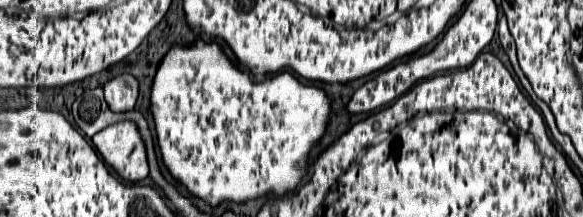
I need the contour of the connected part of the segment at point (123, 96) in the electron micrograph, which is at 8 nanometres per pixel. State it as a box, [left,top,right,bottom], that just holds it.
[104,73,138,113]

